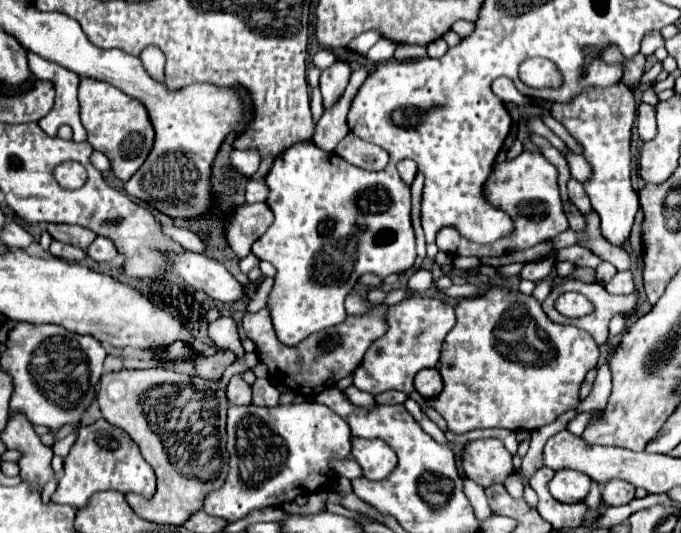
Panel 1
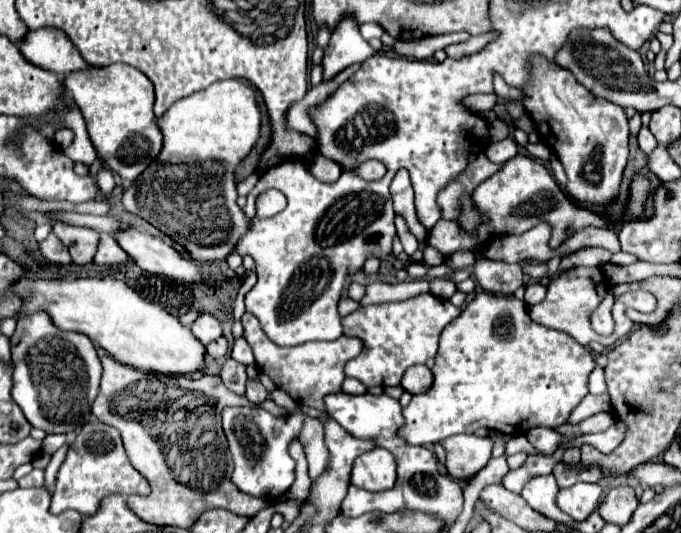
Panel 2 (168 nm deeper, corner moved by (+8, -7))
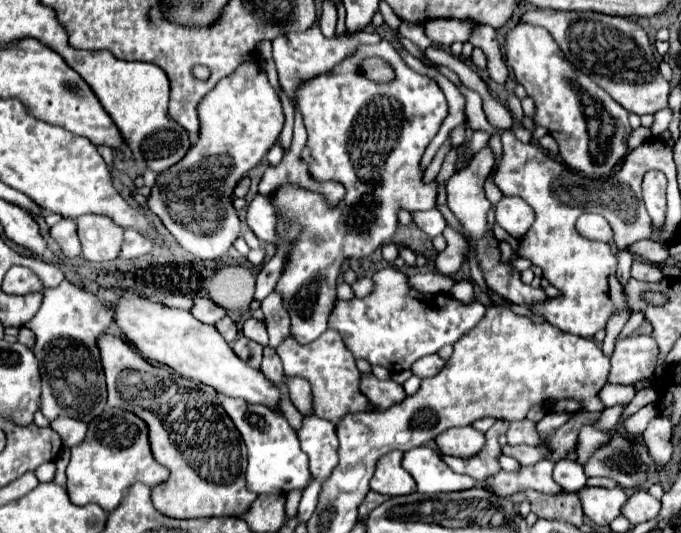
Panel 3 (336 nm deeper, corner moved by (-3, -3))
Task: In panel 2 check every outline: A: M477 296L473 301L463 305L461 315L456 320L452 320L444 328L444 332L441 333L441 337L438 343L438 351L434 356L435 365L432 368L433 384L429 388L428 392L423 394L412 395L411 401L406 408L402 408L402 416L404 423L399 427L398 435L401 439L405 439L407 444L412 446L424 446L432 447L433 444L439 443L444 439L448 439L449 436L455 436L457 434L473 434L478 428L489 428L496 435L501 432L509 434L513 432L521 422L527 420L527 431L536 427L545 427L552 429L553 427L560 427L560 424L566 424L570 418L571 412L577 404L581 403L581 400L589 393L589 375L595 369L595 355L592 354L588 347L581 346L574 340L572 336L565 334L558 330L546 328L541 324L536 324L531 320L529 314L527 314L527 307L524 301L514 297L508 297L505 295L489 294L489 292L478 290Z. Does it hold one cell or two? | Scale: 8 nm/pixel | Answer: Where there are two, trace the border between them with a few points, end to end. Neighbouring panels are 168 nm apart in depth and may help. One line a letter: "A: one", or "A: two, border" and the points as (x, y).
A: one

